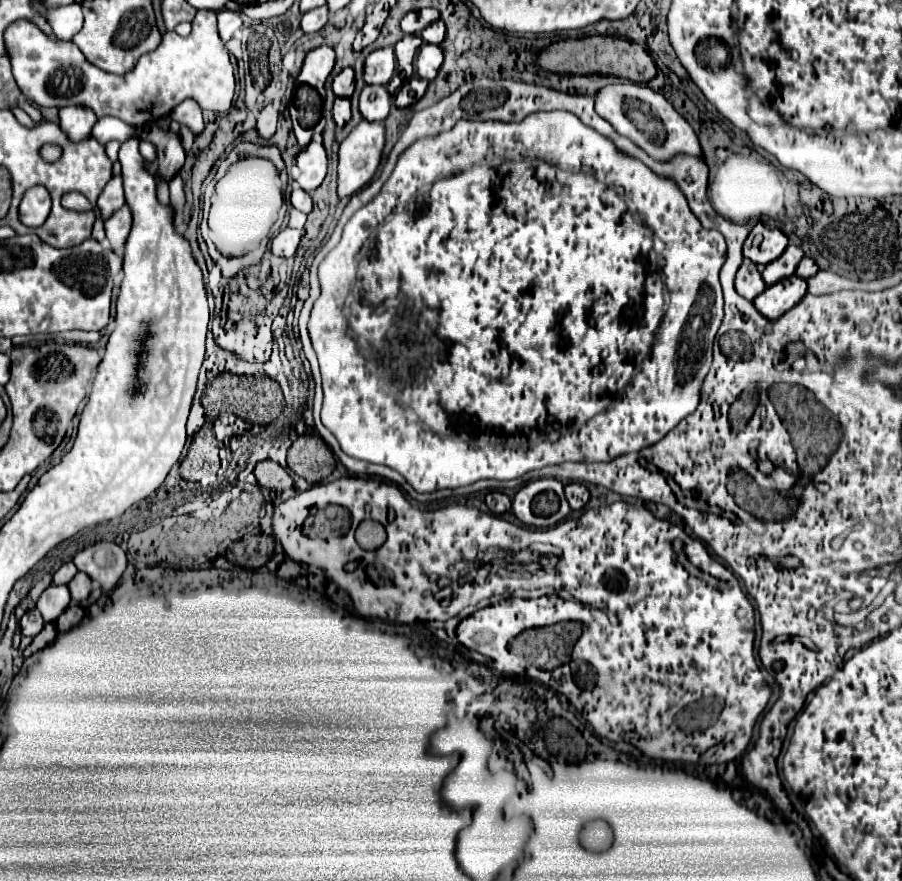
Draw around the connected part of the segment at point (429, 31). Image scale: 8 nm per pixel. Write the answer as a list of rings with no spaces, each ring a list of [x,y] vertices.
[[[434,21],[432,25],[428,25],[424,31],[422,31],[422,39],[424,43],[432,43],[432,45],[442,45],[444,41],[444,21]]]

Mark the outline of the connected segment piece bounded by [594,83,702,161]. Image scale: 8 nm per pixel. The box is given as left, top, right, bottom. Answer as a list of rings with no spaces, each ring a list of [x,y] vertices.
[[[618,83],[598,89],[594,109],[604,117],[620,135],[630,137],[636,145],[648,151],[654,159],[668,161],[678,151],[688,155],[702,155],[698,137],[686,119],[654,89],[638,83]]]

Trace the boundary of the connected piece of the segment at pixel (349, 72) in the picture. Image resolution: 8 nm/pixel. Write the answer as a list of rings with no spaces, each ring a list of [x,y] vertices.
[[[344,69],[340,75],[334,77],[334,83],[332,83],[332,91],[336,97],[352,97],[354,93],[354,69]]]

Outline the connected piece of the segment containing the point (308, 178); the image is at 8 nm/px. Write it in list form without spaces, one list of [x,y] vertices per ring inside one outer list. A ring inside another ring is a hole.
[[[320,127],[314,129],[314,135],[312,135],[312,141],[308,143],[308,147],[296,155],[296,165],[300,169],[300,177],[296,181],[304,191],[310,193],[324,181],[326,169],[328,169],[328,159],[326,159],[326,149],[322,145]]]

